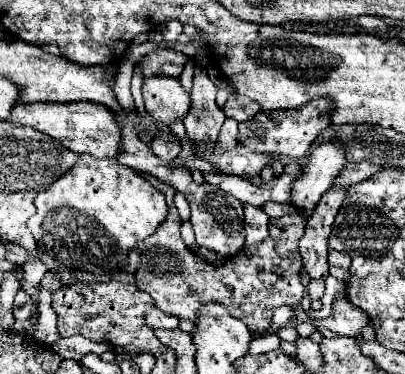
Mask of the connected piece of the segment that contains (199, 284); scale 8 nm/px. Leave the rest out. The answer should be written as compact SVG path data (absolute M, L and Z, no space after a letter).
M146 175L146 179L156 185L168 203L166 223L160 225L150 239L138 241L136 249L142 255L142 261L134 273L138 289L146 291L158 309L164 313L176 315L180 319L194 321L196 311L204 305L204 301L224 303L232 317L246 323L246 327L254 333L268 333L272 327L272 313L280 305L298 305L304 297L304 285L300 281L300 253L298 239L304 235L304 219L300 215L284 215L278 219L270 219L270 235L262 243L256 243L256 253L240 251L224 263L208 263L194 251L190 251L180 239L180 215L174 207L176 189L160 179Z

